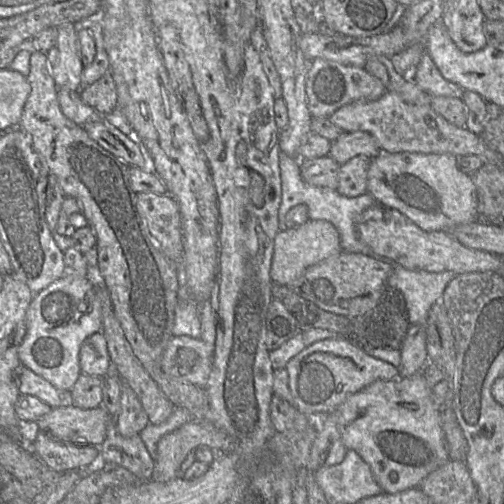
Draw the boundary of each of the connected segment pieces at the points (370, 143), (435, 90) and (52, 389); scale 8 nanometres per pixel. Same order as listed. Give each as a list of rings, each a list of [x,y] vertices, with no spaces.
[[[355,131],[343,133],[332,141],[328,155],[342,165],[357,156],[374,158],[380,152],[379,143],[373,135],[364,131]]]
[[[425,51],[416,66],[414,83],[430,96],[462,97],[464,89],[445,79],[430,55]]]
[[[23,364],[17,367],[18,389],[21,394],[33,395],[51,408],[73,405],[71,391],[61,390]]]

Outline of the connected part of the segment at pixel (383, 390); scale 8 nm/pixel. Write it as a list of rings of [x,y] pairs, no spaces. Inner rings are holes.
[[[423,371],[410,377],[376,380],[348,396],[332,412],[347,449],[356,451],[370,466],[374,478],[384,493],[395,494],[419,487],[434,470],[450,460],[440,413],[427,385]]]

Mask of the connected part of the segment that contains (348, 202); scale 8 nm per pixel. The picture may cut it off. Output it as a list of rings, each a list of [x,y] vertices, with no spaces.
[[[280,151],[279,155],[281,171],[281,203],[279,208],[279,222],[284,222],[287,212],[297,205],[304,204],[308,208],[308,216],[311,220],[326,220],[334,225],[340,235],[340,244],[343,252],[359,253],[393,263],[392,260],[375,254],[358,237],[354,220],[358,214],[367,208],[377,204],[377,201],[370,194],[362,194],[357,197],[346,197],[337,190],[327,187],[311,186],[305,183],[301,176],[300,159],[290,157]]]

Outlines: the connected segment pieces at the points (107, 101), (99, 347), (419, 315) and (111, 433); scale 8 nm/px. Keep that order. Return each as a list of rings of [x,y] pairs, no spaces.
[[[110,71],[79,91],[82,101],[102,114],[109,114],[117,107],[116,86]]]
[[[103,331],[91,335],[83,342],[79,363],[81,372],[86,375],[105,377],[113,372]]]
[[[393,264],[387,286],[402,293],[410,322],[426,325],[432,305],[441,301],[446,286],[455,276],[451,271],[433,273]]]
[[[114,417],[99,447],[99,455],[101,461],[124,467],[142,481],[152,478],[154,460],[140,434],[132,437],[122,436],[114,426]]]

